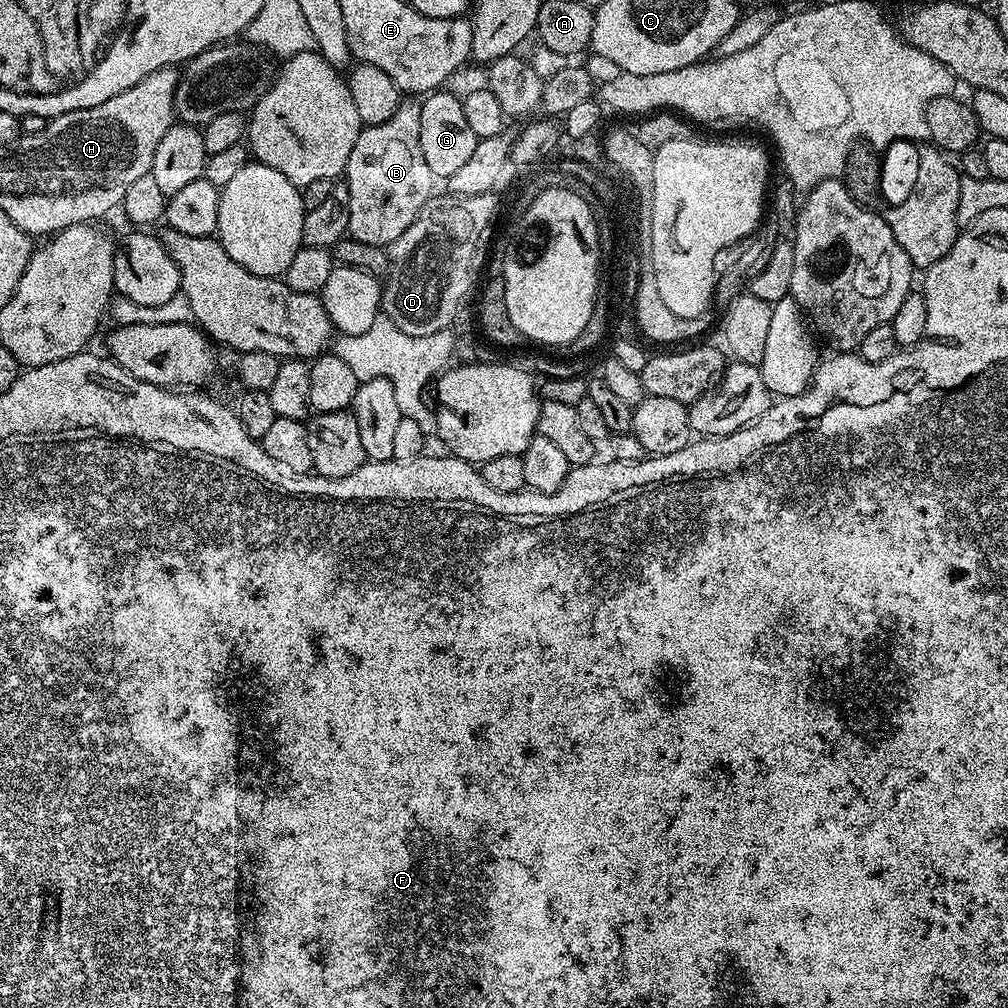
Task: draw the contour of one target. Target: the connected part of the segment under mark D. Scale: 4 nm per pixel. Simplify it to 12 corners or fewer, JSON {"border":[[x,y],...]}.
{"border":[[492,192],[433,195],[387,245],[382,312],[451,329],[490,252]]}

